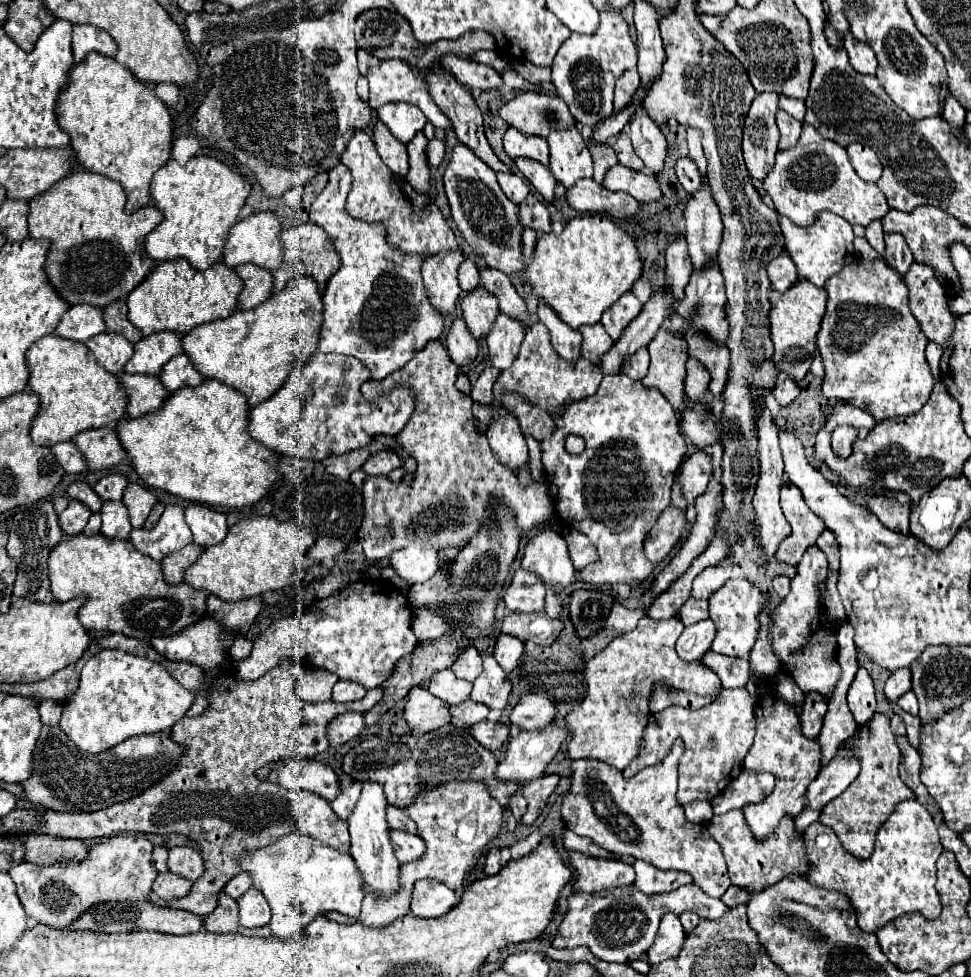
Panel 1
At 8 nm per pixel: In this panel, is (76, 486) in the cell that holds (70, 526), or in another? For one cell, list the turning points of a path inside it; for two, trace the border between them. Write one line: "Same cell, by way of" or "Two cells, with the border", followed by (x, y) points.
Two cells, with the border (71, 498), (76, 499), (81, 503), (84, 503), (85, 505), (87, 505), (87, 507), (89, 507), (89, 509), (92, 512)

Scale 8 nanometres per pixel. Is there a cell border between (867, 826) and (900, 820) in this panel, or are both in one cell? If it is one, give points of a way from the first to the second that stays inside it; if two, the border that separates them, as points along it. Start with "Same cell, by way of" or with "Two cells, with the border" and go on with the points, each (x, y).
Two cells, with the border (872, 854), (878, 830), (893, 814), (895, 807), (898, 807), (899, 803), (903, 801), (916, 799)

